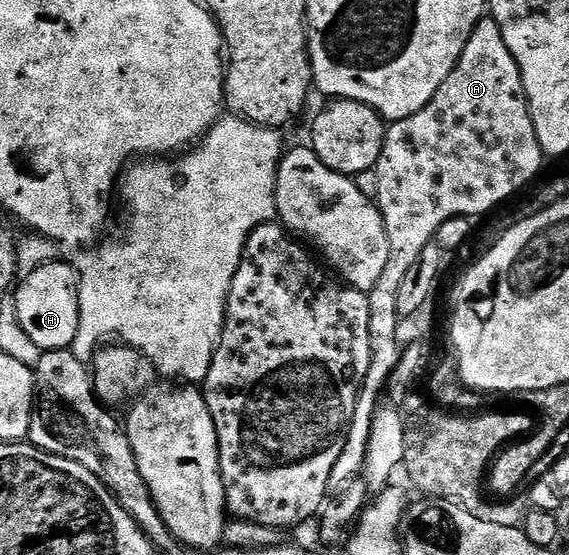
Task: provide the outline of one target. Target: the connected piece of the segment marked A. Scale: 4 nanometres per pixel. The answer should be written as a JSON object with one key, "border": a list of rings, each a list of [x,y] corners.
{"border":[[[491,17],[481,19],[475,25],[471,37],[467,37],[467,45],[463,45],[463,53],[455,69],[451,69],[447,81],[439,85],[439,93],[435,93],[435,97],[431,97],[431,101],[426,107],[419,109],[419,113],[390,122],[385,132],[383,149],[375,168],[379,177],[379,193],[375,202],[387,229],[389,256],[375,289],[367,293],[371,317],[371,365],[367,369],[367,377],[361,382],[361,392],[357,394],[355,413],[351,417],[345,448],[343,453],[339,453],[339,461],[335,461],[331,477],[325,482],[325,490],[330,496],[342,495],[349,486],[358,482],[364,472],[373,414],[382,402],[381,394],[385,391],[385,382],[388,384],[392,380],[397,368],[399,284],[403,282],[403,277],[407,277],[411,265],[419,261],[428,243],[436,240],[437,230],[439,225],[443,225],[443,221],[487,214],[492,207],[497,207],[504,199],[511,198],[524,183],[531,182],[540,173],[541,159],[543,160],[543,152],[535,133],[535,125],[531,121],[531,109],[527,93],[523,89],[519,65],[511,49],[507,49],[503,33],[495,20]]]}

